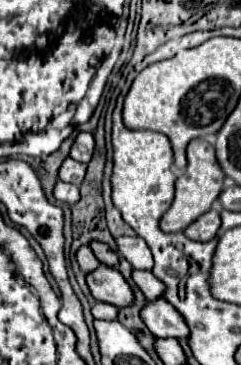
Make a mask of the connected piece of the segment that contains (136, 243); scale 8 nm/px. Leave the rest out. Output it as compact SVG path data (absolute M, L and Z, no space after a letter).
M122 236L122 238L116 238L116 244L118 244L118 254L122 254L136 270L140 270L140 268L152 270L154 268L152 252L140 236L134 236L134 238Z

